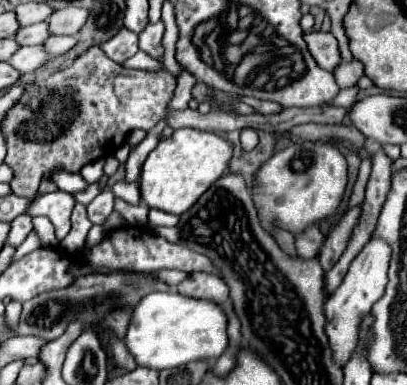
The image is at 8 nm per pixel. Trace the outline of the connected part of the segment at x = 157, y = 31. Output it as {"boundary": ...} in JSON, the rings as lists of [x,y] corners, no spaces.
{"boundary":[[[163,21],[155,25],[147,25],[138,35],[140,50],[144,50],[154,59],[163,57],[163,47],[161,47],[161,37],[163,37]]]}

